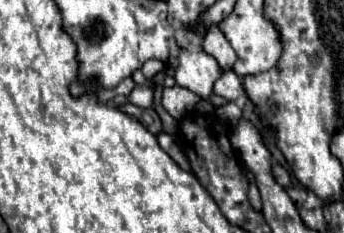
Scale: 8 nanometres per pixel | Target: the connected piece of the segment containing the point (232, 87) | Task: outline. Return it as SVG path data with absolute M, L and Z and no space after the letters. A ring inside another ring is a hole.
M225 71L215 87L213 87L213 93L217 93L219 97L225 97L227 101L237 101L237 99L243 99L245 97L245 89L243 89L243 81L241 77L235 73L235 71Z

